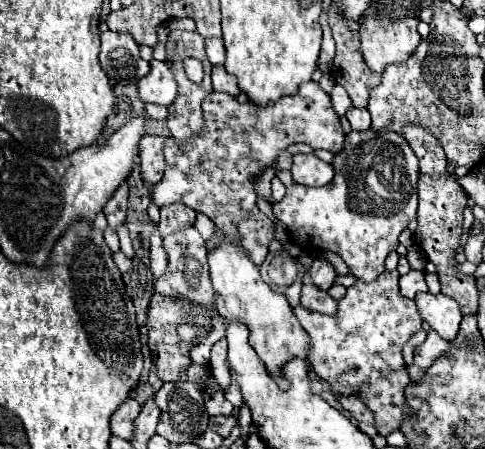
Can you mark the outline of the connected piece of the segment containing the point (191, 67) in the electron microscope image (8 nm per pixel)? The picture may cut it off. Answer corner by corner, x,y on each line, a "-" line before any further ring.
187,59
185,61
185,73
195,83
199,83
203,79
203,67
201,67
201,63
197,59

